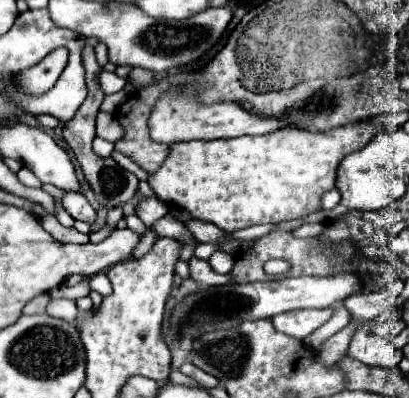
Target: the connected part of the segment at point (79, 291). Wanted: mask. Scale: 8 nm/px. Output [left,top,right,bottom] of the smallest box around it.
[50,277,90,300]

